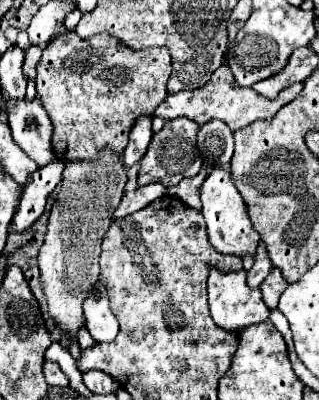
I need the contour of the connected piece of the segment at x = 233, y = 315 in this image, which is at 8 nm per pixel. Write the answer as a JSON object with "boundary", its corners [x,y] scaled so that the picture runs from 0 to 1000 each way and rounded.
{"boundary":[[[658,678],[652,693],[652,738],[658,738],[658,783],[683,818],[708,828],[752,828],[777,813],[821,808],[843,795],[846,775],[821,750],[815,723],[784,723],[771,713],[771,683],[690,683]]]}

